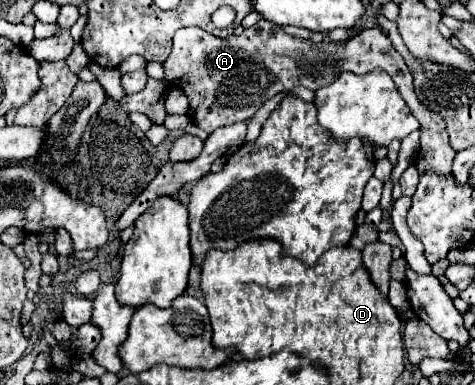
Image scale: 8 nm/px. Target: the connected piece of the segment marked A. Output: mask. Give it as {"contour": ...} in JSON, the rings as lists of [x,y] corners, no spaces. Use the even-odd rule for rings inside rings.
{"contour":[[[259,20],[241,36],[229,38],[215,38],[213,34],[201,28],[181,28],[173,38],[173,50],[165,62],[165,78],[147,78],[147,84],[141,92],[125,96],[119,104],[125,112],[141,112],[147,114],[155,124],[161,124],[165,120],[167,90],[181,88],[189,98],[189,114],[193,122],[201,124],[201,128],[207,134],[211,134],[221,126],[249,120],[263,102],[267,102],[283,90],[293,90],[297,86],[317,90],[333,82],[343,70],[367,74],[375,68],[385,70],[393,78],[401,98],[409,104],[413,116],[421,124],[421,148],[415,162],[419,174],[423,176],[425,172],[437,172],[439,176],[453,176],[451,166],[455,150],[449,146],[445,122],[441,116],[421,106],[413,92],[413,76],[405,60],[393,48],[387,34],[379,28],[367,28],[359,36],[345,42],[323,40],[321,44],[293,38],[285,34],[281,28],[277,28],[277,24],[269,24],[269,20]]]}

